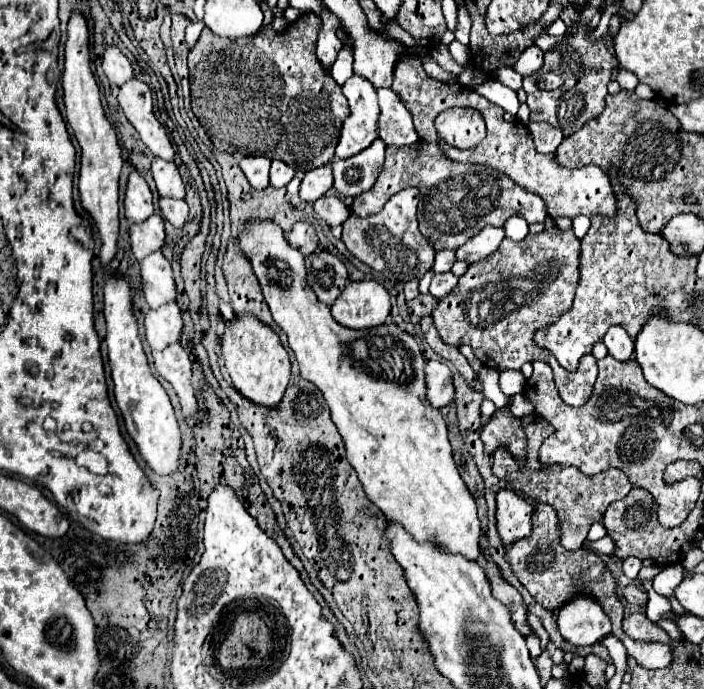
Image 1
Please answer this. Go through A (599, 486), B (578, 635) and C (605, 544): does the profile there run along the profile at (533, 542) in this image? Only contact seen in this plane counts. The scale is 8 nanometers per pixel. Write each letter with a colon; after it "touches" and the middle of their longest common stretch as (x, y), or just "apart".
A: touches (560, 526)
B: touches (596, 599)
C: touches (594, 551)

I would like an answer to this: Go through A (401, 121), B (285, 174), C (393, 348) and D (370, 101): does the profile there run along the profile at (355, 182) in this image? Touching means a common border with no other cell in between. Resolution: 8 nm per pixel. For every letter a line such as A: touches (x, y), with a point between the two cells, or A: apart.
A: touches (383, 141)
B: apart
C: apart
D: touches (357, 153)

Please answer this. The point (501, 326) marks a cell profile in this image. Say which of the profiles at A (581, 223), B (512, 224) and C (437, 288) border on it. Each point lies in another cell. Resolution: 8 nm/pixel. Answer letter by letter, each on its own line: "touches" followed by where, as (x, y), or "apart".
A: touches (575, 234)
B: touches (516, 240)
C: touches (450, 290)

